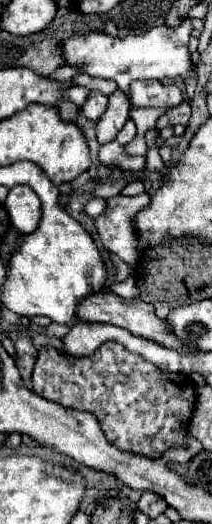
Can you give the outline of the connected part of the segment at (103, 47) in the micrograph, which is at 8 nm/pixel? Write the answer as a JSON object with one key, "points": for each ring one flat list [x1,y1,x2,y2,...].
{"points":[[190,18,182,20,176,28,166,24,154,26,142,36,126,36,126,38,112,38,108,34,76,34,68,38,62,46,64,58,68,66,80,68,84,74,96,78,108,78,118,82,118,86,128,86,132,80,138,78,178,78,186,76,186,72,194,70,194,64,188,54,188,38,192,32]]}

